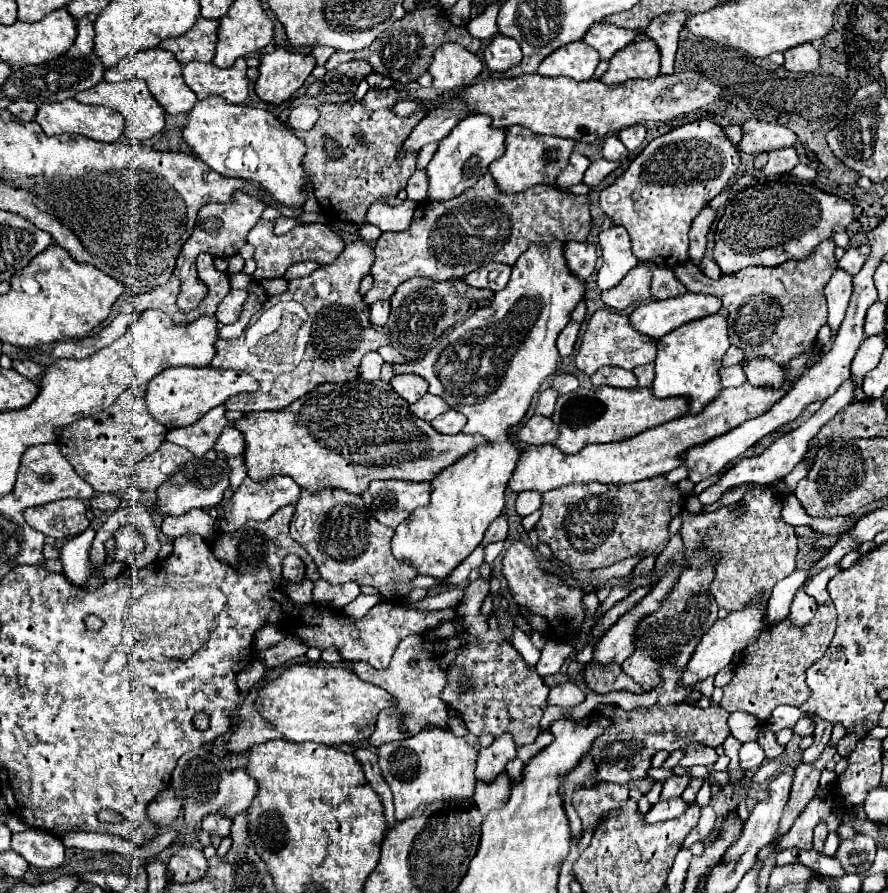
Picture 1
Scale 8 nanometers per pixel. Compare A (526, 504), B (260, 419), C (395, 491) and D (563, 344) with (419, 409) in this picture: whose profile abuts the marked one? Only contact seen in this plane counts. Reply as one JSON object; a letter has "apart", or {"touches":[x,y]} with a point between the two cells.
{"A":"apart","B":{"touches":[417,416]},"C":"apart","D":"apart"}

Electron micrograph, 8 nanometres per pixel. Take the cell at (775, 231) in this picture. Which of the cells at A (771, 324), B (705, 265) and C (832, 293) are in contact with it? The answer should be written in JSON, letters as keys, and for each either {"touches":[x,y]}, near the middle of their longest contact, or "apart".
{"A":{"touches":[777,264]},"B":{"touches":[718,265]},"C":"apart"}

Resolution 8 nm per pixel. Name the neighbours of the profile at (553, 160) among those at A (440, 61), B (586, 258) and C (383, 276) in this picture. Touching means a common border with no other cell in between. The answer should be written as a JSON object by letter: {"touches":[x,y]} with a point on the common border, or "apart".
{"A":"apart","B":"apart","C":{"touches":[518,191]}}

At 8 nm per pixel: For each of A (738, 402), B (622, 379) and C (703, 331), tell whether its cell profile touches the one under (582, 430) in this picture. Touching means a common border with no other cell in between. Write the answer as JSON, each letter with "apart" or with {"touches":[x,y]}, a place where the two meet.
{"A":{"touches":[620,439]},"B":{"touches":[615,387]},"C":{"touches":[670,397]}}

